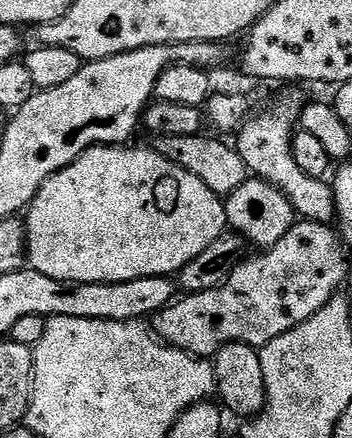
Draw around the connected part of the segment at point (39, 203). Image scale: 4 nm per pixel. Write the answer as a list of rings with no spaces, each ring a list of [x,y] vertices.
[[[99,146],[90,148],[76,162],[72,162],[64,170],[52,174],[44,186],[36,194],[36,198],[31,202],[29,208],[24,213],[24,223],[26,226],[26,254],[28,264],[33,271],[44,274],[53,280],[63,280],[65,284],[91,284],[100,282],[101,284],[115,284],[116,282],[132,282],[136,278],[152,278],[153,276],[169,276],[181,272],[192,258],[197,258],[199,254],[204,254],[216,238],[220,238],[227,231],[226,205],[223,197],[218,196],[196,174],[168,162],[166,156],[161,156],[153,147],[150,148],[130,148],[131,146]]]

